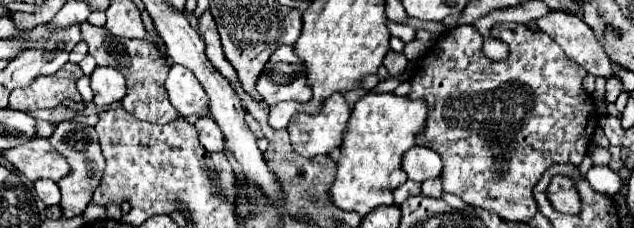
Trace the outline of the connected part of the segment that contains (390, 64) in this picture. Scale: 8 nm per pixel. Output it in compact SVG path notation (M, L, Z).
M389 50L387 56L385 56L385 62L383 62L383 64L385 64L385 68L389 70L391 76L397 76L399 72L405 70L405 66L407 66L407 58L405 58L403 54L399 54L399 52Z

